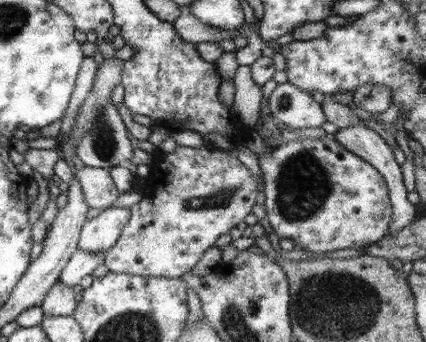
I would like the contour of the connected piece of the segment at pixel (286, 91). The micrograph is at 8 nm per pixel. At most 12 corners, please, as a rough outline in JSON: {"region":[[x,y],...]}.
{"region":[[278,84],[267,103],[273,119],[291,128],[326,122],[311,93]]}

